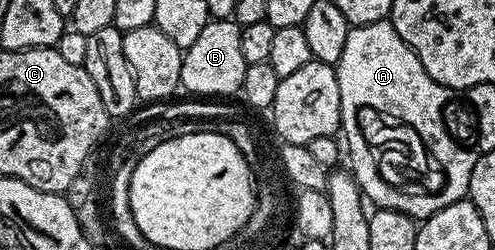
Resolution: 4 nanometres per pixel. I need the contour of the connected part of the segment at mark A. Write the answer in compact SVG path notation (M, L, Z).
M385 19L369 25L349 28L346 35L346 47L342 47L340 61L334 68L340 92L339 132L344 133L343 144L347 150L349 147L354 153L361 166L369 165L371 157L368 156L368 149L362 147L361 138L356 129L355 112L357 106L366 103L366 107L374 105L379 109L389 110L397 117L403 117L405 121L416 125L420 134L428 138L431 149L448 169L448 188L437 197L394 195L391 190L387 190L387 186L384 186L378 177L370 177L371 181L368 186L366 184L363 186L362 193L371 204L373 201L376 209L402 211L402 215L411 217L417 223L423 223L438 211L442 211L442 207L450 207L450 203L463 201L468 197L470 175L474 171L477 154L471 148L463 149L448 134L448 129L444 126L444 104L450 97L449 90L439 85L434 79L430 79L430 75L426 75L426 67L422 67L418 55L405 43L402 35L394 31L391 20Z

